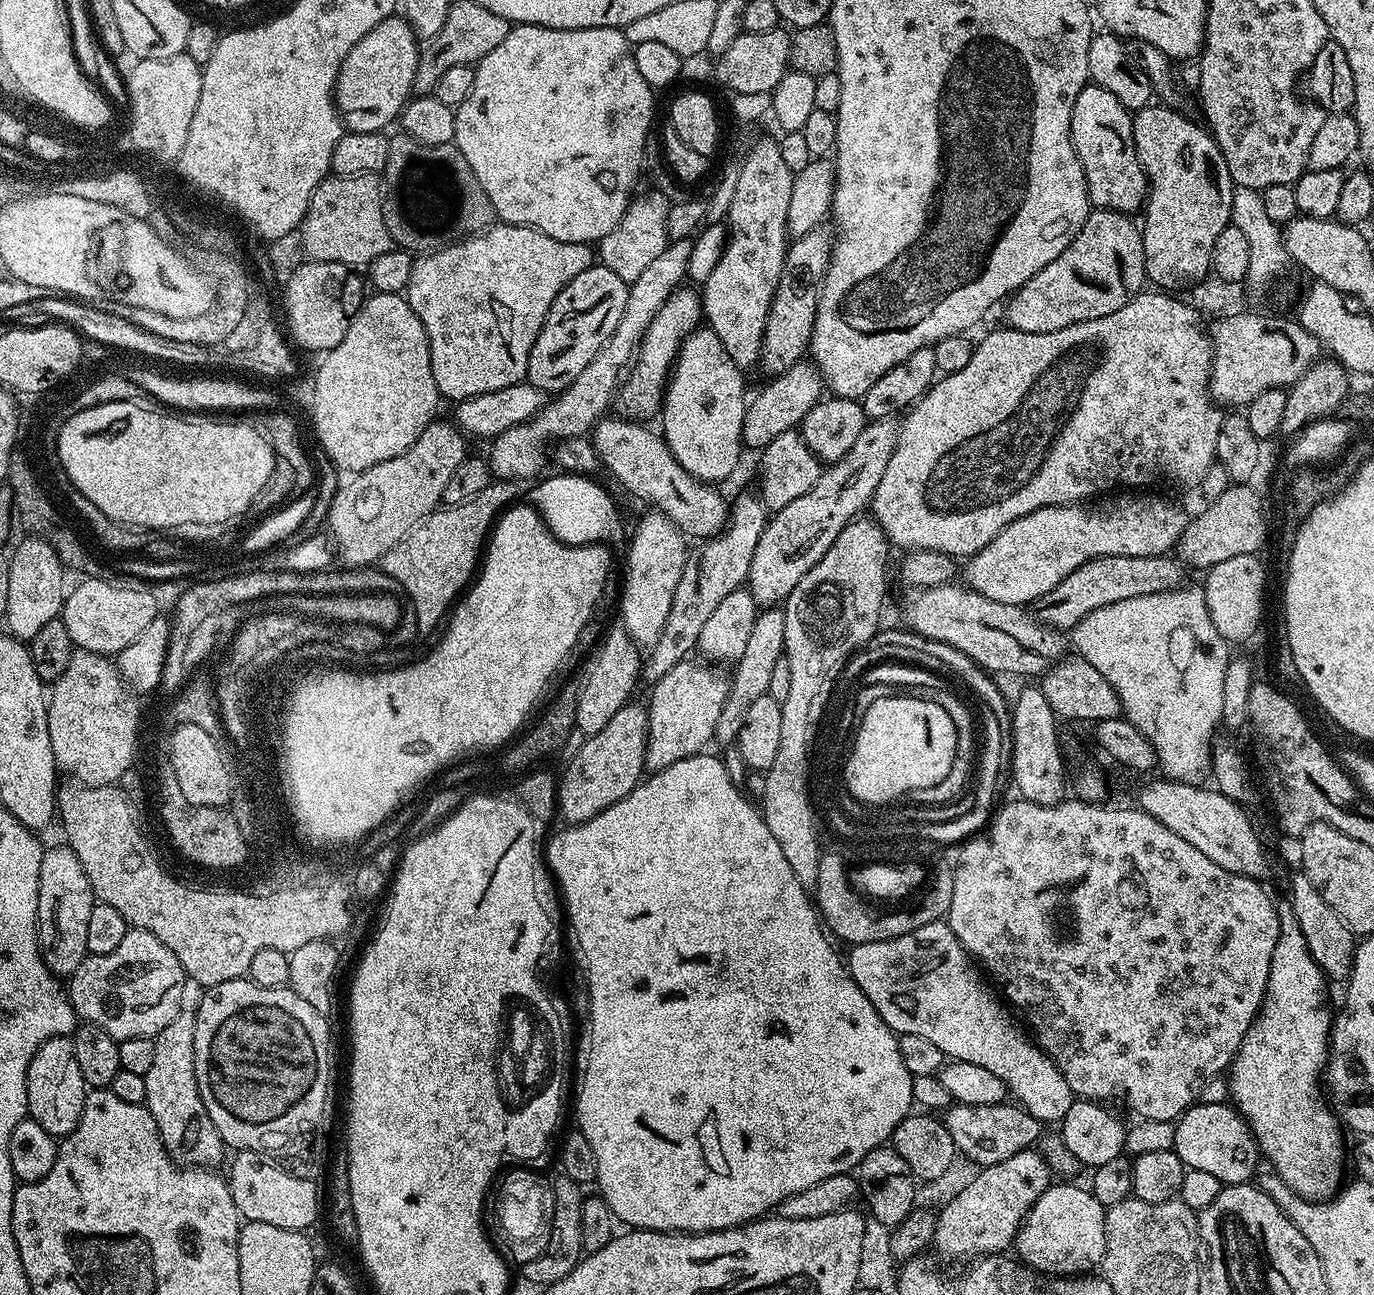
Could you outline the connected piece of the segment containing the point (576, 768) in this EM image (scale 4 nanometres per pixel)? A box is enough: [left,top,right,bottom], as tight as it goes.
[558,703,648,825]

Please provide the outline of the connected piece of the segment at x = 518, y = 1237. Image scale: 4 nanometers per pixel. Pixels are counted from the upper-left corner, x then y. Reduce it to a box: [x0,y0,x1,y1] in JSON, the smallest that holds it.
[486,1166,554,1266]

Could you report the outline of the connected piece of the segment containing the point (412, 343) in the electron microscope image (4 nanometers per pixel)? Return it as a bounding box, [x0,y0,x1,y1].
[310,292,442,474]

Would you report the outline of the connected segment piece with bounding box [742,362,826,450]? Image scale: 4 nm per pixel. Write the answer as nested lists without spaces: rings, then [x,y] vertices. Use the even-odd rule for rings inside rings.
[[[801,362],[790,366],[790,370],[783,372],[781,376],[771,377],[767,381],[769,384],[757,394],[756,397],[747,401],[744,409],[744,422],[742,424],[742,438],[747,447],[762,450],[778,434],[793,431],[806,418],[806,414],[815,404],[820,403],[822,393],[826,385],[811,362]]]

